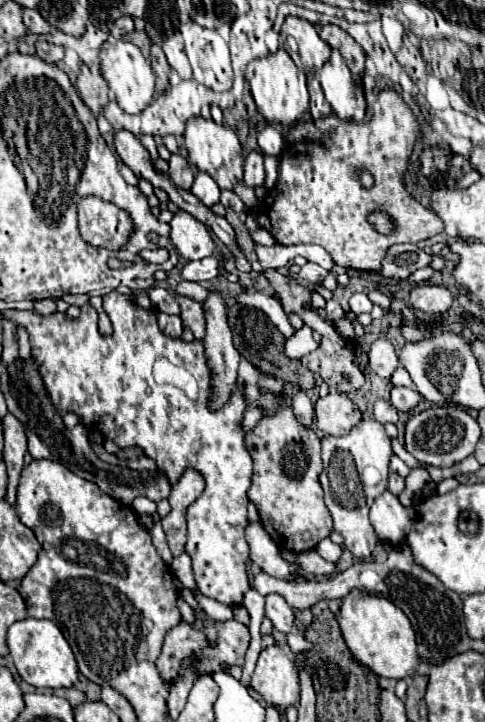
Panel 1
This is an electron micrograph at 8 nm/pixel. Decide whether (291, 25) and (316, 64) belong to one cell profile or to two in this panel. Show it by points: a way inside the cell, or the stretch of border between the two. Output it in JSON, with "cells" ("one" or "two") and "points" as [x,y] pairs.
{"cells":"one","points":[[317,57]]}

